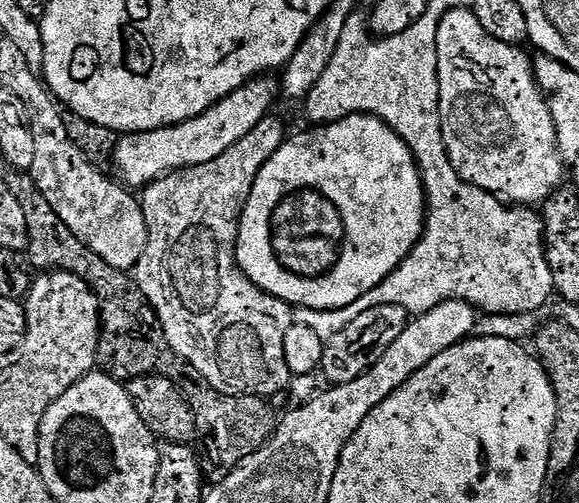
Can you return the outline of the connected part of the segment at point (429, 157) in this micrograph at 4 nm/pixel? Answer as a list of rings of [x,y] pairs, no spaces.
[[[426,25],[426,29],[414,29],[414,33],[402,30],[391,37],[386,36],[386,45],[378,45],[378,49],[362,53],[358,61],[350,61],[350,33],[345,33],[338,38],[338,46],[324,75],[320,75],[320,83],[316,83],[316,87],[312,87],[312,91],[304,98],[306,113],[314,123],[339,121],[353,113],[371,113],[381,118],[402,136],[414,152],[414,159],[422,170],[422,185],[426,189],[426,224],[421,239],[414,245],[414,250],[371,293],[366,293],[343,309],[301,310],[301,321],[322,334],[323,338],[328,339],[333,333],[348,327],[348,323],[352,323],[352,319],[356,319],[356,315],[365,309],[381,305],[399,305],[410,315],[427,313],[445,301],[468,301],[487,314],[538,313],[555,296],[554,276],[546,261],[541,216],[533,208],[511,207],[501,196],[471,185],[450,162],[438,110],[437,34],[438,29],[430,29],[430,25]]]

